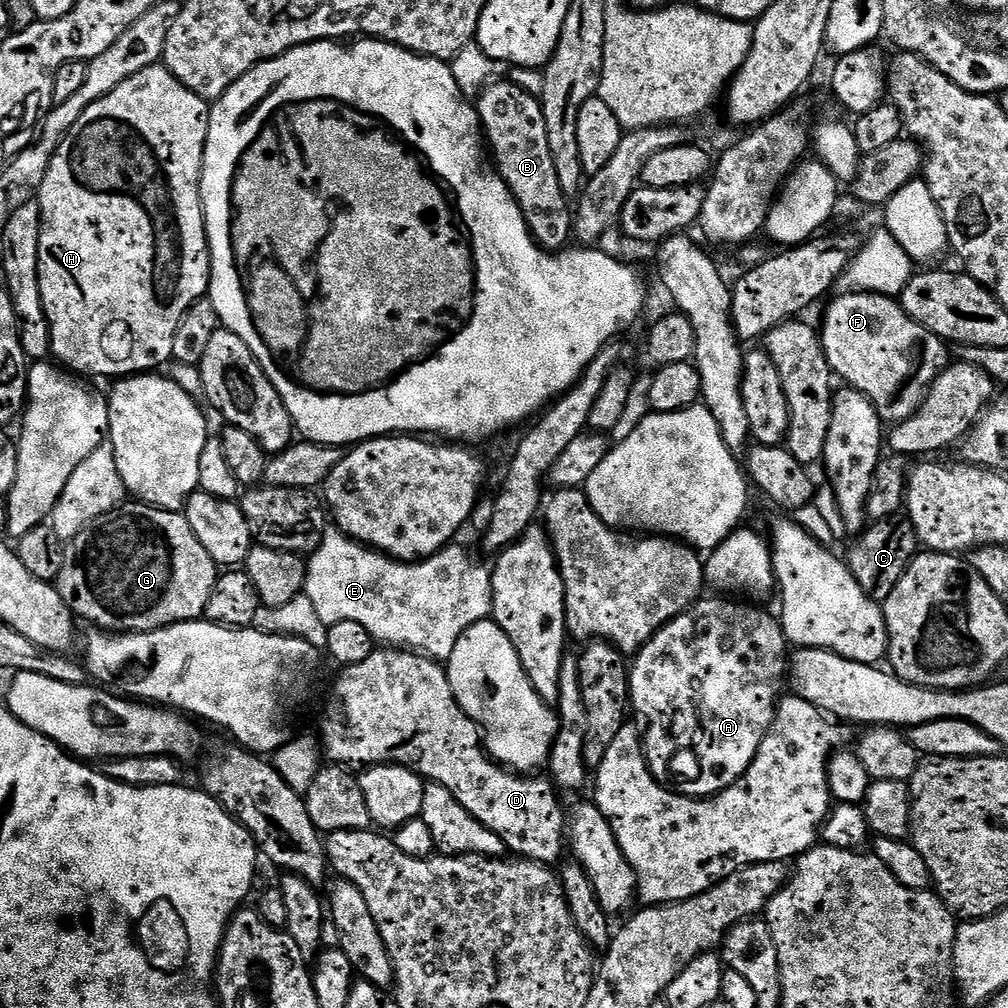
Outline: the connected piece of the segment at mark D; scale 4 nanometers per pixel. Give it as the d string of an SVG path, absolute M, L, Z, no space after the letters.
M380 646L372 651L370 658L341 667L339 672L340 677L332 684L324 717L320 720L318 737L323 755L331 763L341 766L401 764L423 776L425 781L446 786L482 826L494 830L494 834L502 838L509 853L540 864L555 865L560 856L560 839L564 836L564 808L560 805L556 785L540 774L517 774L496 763L484 751L482 733L456 701L443 663L419 652Z

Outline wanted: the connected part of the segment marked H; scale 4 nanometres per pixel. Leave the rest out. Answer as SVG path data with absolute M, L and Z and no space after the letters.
M163 63L152 64L146 70L126 78L122 86L98 98L98 102L86 106L82 118L78 118L78 122L74 122L74 126L70 126L70 130L62 138L38 193L40 205L38 258L42 302L46 318L50 322L52 356L65 369L83 374L85 377L112 376L111 378L148 374L159 369L156 368L159 364L169 363L172 360L174 334L186 310L190 310L194 302L209 295L212 283L212 256L208 252L209 234L204 225L204 207L200 201L200 175L204 169L209 111L209 101L182 86L182 82L178 82L178 78L174 78L174 74L170 74L170 70L164 67Z

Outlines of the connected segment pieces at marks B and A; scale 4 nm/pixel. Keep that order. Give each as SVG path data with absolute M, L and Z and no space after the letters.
M510 79L499 80L489 83L475 101L480 127L491 151L496 151L495 167L518 202L533 240L545 251L561 251L573 235L574 214L569 197L560 186L554 158L550 158L542 106L537 97Z
M707 598L697 600L681 616L675 616L665 628L658 629L640 647L639 652L635 653L628 674L630 708L634 716L636 712L634 720L642 733L644 757L648 763L648 769L651 770L652 777L659 784L665 786L673 783L671 781L672 776L676 780L680 780L684 776L684 780L688 784L679 785L678 791L682 796L695 796L697 798L717 796L722 790L726 790L731 784L738 782L738 778L742 778L742 774L746 774L750 762L754 762L754 758L758 754L758 746L770 730L772 719L776 716L776 705L782 699L782 693L786 688L786 677L789 675L790 645L788 639L784 637L784 629L781 628L779 619L773 613L771 616L770 613L763 612L760 609L763 607L752 602L741 602L736 598L716 599L720 600L707 600Z

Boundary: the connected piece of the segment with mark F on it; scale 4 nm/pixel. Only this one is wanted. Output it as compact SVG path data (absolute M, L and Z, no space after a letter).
M844 290L841 293L841 296L833 295L827 301L829 304L824 312L824 325L818 328L828 365L839 379L840 376L844 379L843 383L847 387L858 390L867 398L881 421L889 425L898 424L920 408L928 396L928 387L936 381L937 374L948 367L949 345L926 330L926 326L914 322L914 318L906 314L899 299L882 296L879 292Z

